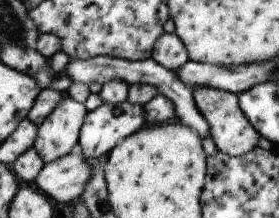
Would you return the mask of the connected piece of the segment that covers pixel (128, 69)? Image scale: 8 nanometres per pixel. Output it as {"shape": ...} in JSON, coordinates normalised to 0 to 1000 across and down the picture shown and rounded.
{"shape":[[[348,257],[312,275],[247,266],[219,335],[226,335],[226,353],[247,353],[254,381],[297,381],[308,390],[330,376],[369,385],[401,367],[441,372],[448,390],[548,390],[563,408],[563,431],[584,436],[620,472],[620,491],[627,491],[627,541],[652,573],[670,573],[677,592],[692,592],[717,642],[735,638],[735,628],[753,628],[742,564],[713,528],[713,509],[706,509],[706,491],[692,472],[685,404],[663,390],[620,326],[591,317],[591,307],[581,307],[570,289],[556,289],[541,266],[498,280],[452,280],[437,266],[384,257]]]}

